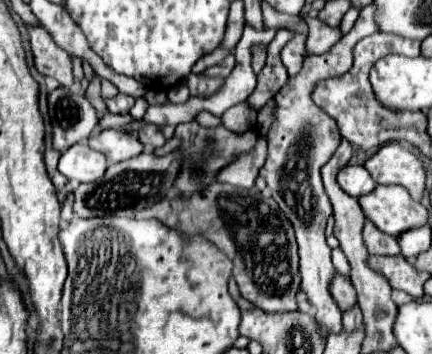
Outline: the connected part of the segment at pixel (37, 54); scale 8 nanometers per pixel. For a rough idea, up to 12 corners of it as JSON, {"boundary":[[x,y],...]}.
{"boundary":[[26,25],[36,71],[74,85],[70,55],[42,27]]}

